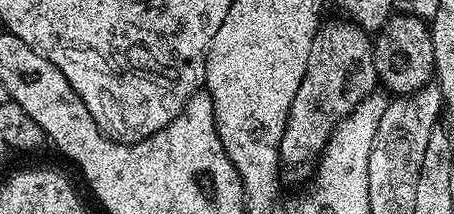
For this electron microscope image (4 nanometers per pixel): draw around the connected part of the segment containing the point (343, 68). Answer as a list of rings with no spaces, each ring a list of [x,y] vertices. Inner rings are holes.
[[[339,19],[321,24],[316,31],[316,37],[310,47],[310,59],[306,59],[306,67],[302,75],[302,83],[298,83],[298,91],[294,95],[294,103],[288,112],[288,119],[282,143],[280,144],[280,164],[282,166],[282,177],[285,182],[304,181],[313,176],[321,155],[324,153],[326,143],[336,126],[342,124],[345,119],[355,111],[358,103],[362,103],[377,92],[378,82],[376,80],[376,68],[374,67],[374,44],[369,30],[355,25],[347,19]]]

